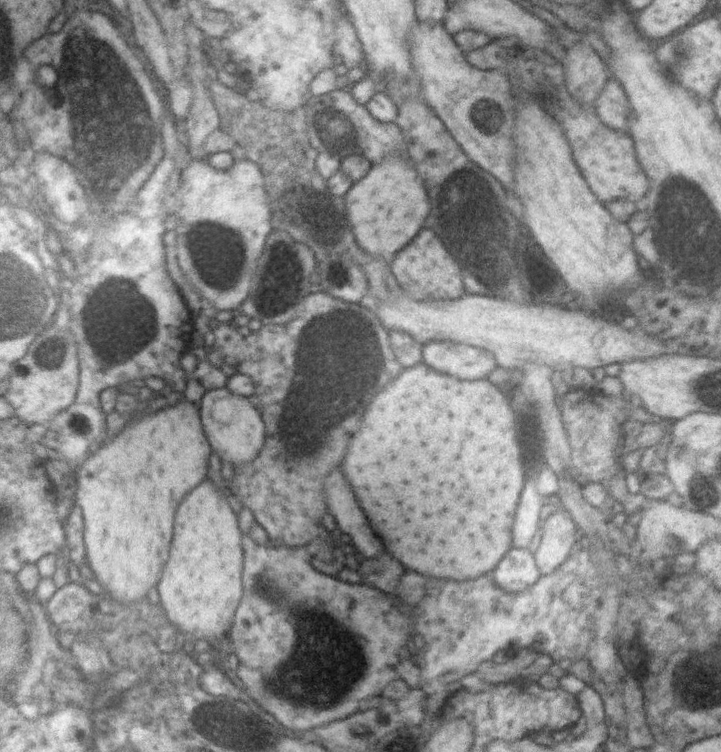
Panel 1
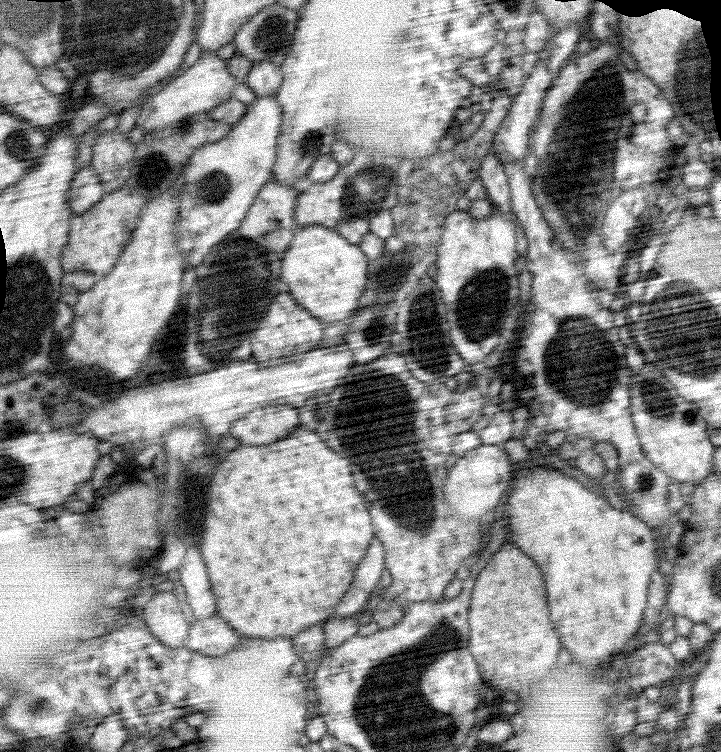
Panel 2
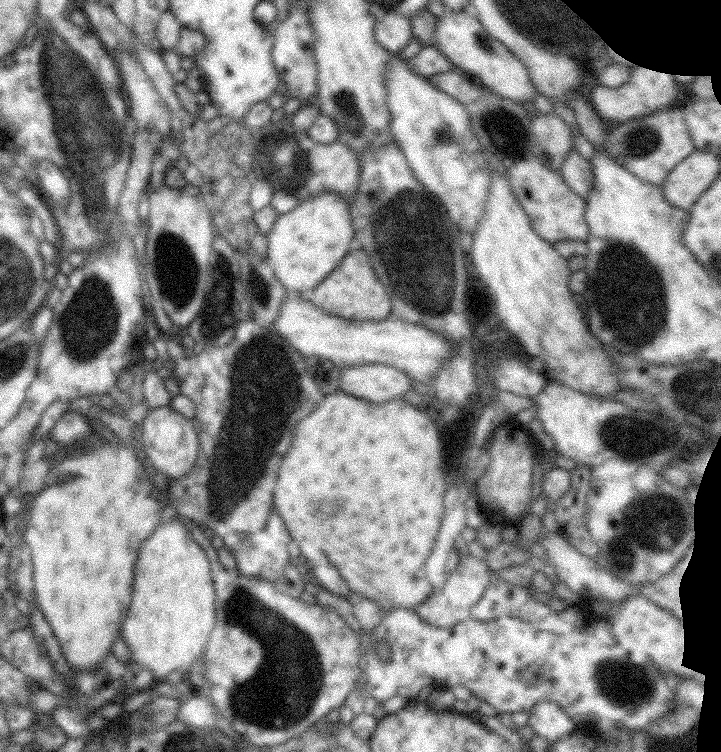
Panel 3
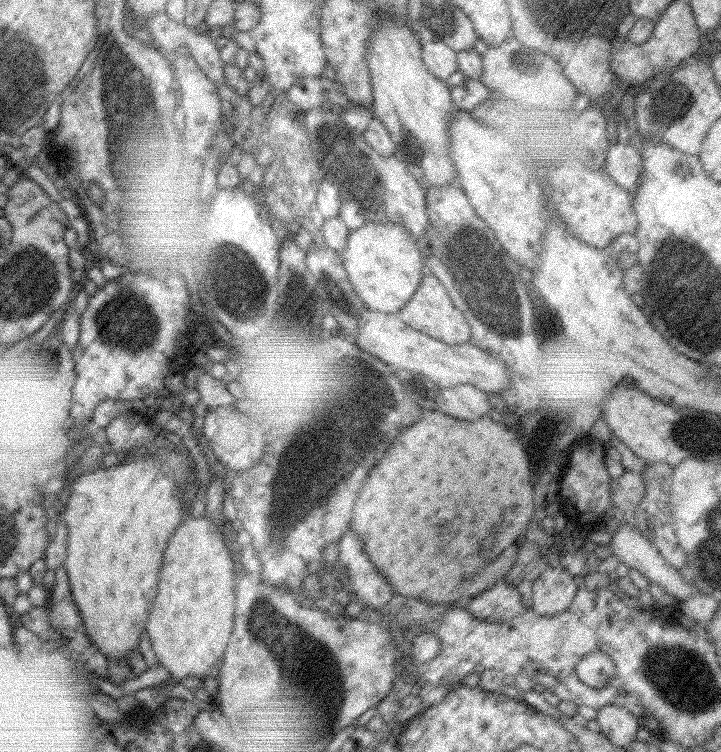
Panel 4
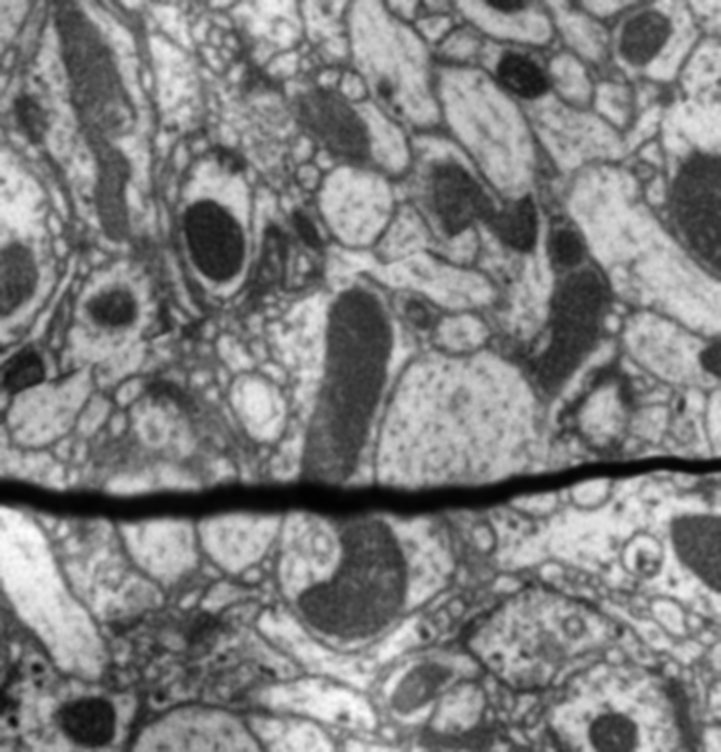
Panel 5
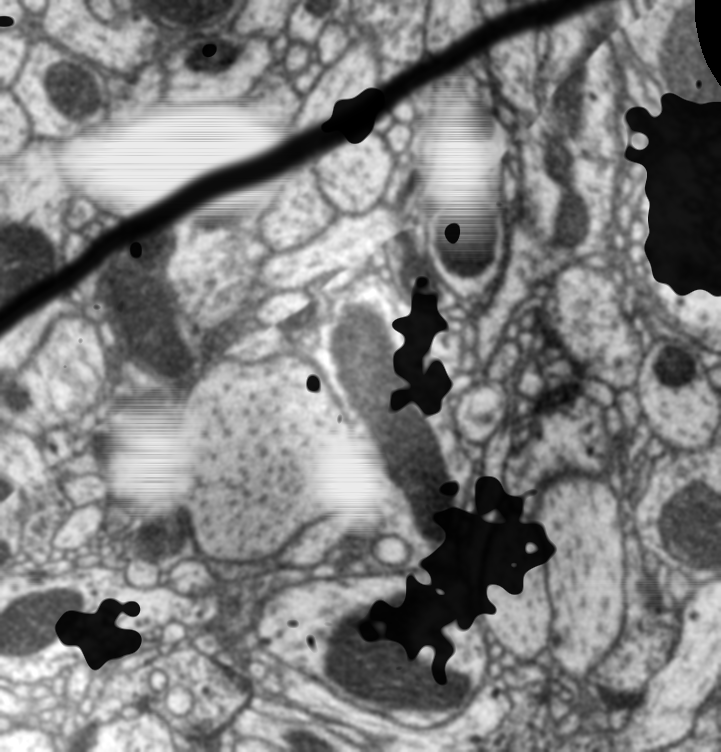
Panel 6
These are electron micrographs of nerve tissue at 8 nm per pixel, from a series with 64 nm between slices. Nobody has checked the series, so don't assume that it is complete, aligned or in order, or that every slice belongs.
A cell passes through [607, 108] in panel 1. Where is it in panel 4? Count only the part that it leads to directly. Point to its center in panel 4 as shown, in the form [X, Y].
[624, 164]

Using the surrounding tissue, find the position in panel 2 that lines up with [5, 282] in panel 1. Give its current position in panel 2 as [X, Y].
[683, 310]

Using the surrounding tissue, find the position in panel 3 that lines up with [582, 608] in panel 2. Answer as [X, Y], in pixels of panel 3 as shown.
[97, 590]

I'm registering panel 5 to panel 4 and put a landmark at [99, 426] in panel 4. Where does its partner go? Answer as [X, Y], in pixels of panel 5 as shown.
[121, 409]

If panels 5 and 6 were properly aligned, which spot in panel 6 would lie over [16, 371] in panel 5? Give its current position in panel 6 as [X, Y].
[682, 357]

